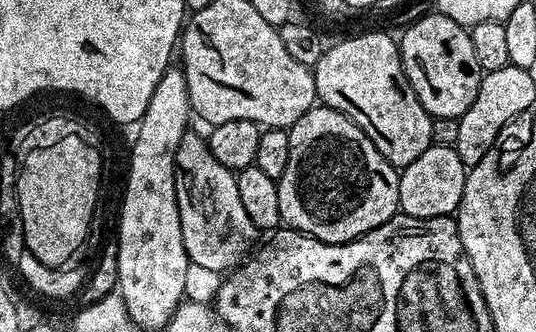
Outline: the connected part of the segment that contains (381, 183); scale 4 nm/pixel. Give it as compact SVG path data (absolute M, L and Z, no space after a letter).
M314 105L293 127L287 128L290 137L290 161L286 161L286 173L278 180L278 209L281 220L291 230L302 231L321 239L324 243L348 243L367 231L373 231L387 219L397 214L400 205L400 171L392 166L382 153L342 113L332 107Z

